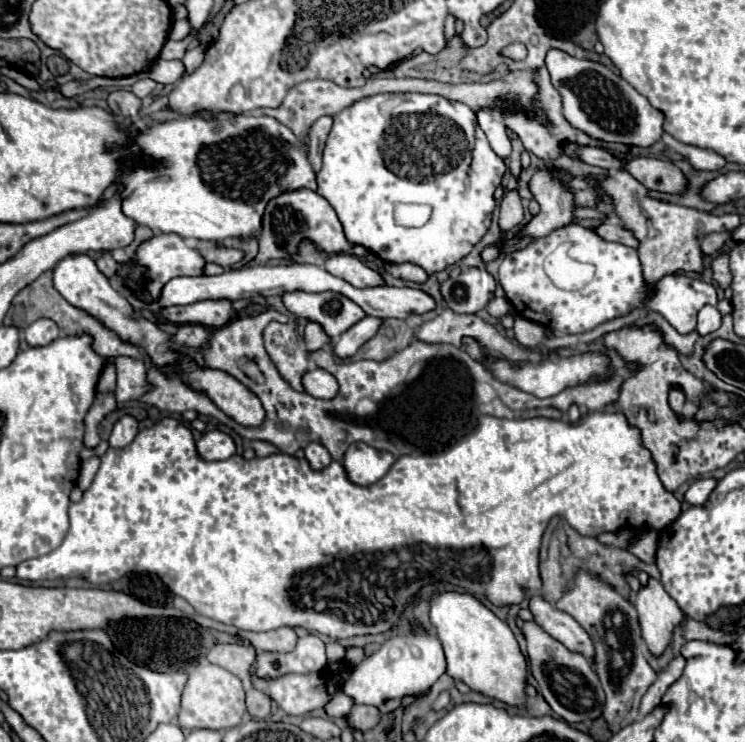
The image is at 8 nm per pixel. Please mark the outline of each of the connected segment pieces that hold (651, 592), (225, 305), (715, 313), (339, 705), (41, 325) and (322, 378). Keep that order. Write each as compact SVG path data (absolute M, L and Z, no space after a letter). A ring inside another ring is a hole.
M649 578L649 582L639 588L635 608L647 646L659 656L669 646L669 636L673 628L681 624L683 612L655 578Z
M205 300L205 302L195 302L189 306L171 306L161 310L163 318L173 322L173 324L203 324L203 326L223 326L227 324L233 316L235 310L229 302L225 300Z
M703 306L697 314L697 332L701 336L715 332L721 326L721 314L715 306Z
M341 692L337 698L333 698L333 700L325 706L325 712L327 712L327 716L331 716L331 718L343 718L343 716L349 716L349 712L351 712L353 706L355 706L353 698L349 698L347 694Z
M47 318L35 320L25 328L25 340L29 342L29 346L47 346L55 338L59 338L59 334L61 330L57 328L57 324Z
M321 368L307 372L303 376L303 386L307 394L311 394L313 398L323 398L323 400L331 400L339 392L339 382L327 370L321 370Z

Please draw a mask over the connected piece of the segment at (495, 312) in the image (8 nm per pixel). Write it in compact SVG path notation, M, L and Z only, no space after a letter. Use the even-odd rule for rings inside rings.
M491 298L489 304L487 304L487 312L495 318L501 318L507 312L511 312L511 304L509 304L507 298Z

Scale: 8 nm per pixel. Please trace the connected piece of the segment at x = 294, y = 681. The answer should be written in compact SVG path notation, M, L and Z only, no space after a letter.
M345 660L333 662L333 664L325 666L323 670L319 670L317 674L285 674L281 678L259 678L255 664L249 666L249 678L251 678L253 688L265 692L271 700L277 702L277 706L281 710L285 710L287 714L293 714L293 716L305 716L313 710L321 710L333 698L329 694L329 680L341 680L343 682L343 680L347 680L349 674L351 674L351 666Z

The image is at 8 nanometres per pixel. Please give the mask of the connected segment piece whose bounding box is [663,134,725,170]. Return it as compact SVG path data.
M663 134L663 142L667 144L667 148L679 152L695 170L721 170L725 166L725 160L711 150L703 150L703 148L697 148L697 146L683 144L669 134Z

